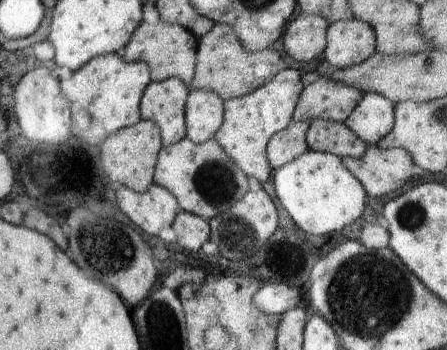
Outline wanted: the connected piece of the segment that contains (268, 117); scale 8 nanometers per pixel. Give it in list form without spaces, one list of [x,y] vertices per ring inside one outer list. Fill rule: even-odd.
[[[286,68],[249,95],[224,100],[223,125],[214,138],[245,175],[256,177],[262,183],[272,175],[273,169],[267,159],[266,147],[275,133],[283,131],[289,125],[304,89],[299,71]]]

